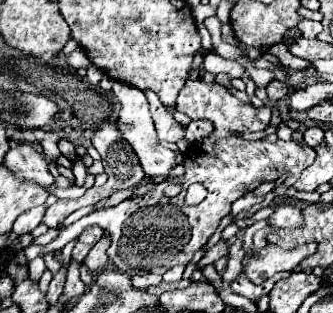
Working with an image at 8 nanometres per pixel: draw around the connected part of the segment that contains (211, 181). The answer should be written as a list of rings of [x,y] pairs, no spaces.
[[[189,79],[185,87],[179,91],[177,97],[177,111],[189,115],[191,119],[207,119],[213,123],[213,133],[197,143],[189,145],[189,151],[185,155],[185,173],[175,179],[175,183],[181,183],[183,189],[187,189],[191,183],[203,183],[209,191],[203,203],[197,207],[185,205],[185,191],[173,199],[163,195],[165,185],[169,185],[169,179],[155,185],[149,193],[141,197],[127,199],[111,209],[101,209],[95,213],[89,213],[87,217],[75,221],[73,225],[67,225],[59,231],[59,235],[47,243],[47,245],[29,245],[25,249],[27,259],[43,257],[51,251],[63,249],[71,239],[81,235],[81,229],[89,225],[99,225],[107,229],[113,239],[109,245],[109,259],[113,265],[127,275],[147,275],[157,273],[163,275],[171,267],[179,263],[189,263],[193,259],[193,253],[201,249],[213,231],[217,229],[219,221],[231,213],[231,203],[243,197],[245,193],[257,189],[265,181],[277,181],[281,175],[291,173],[299,175],[303,169],[307,169],[315,161],[315,151],[309,145],[297,145],[295,141],[245,141],[239,135],[249,131],[263,131],[269,127],[271,109],[269,107],[253,107],[251,103],[239,101],[233,97],[227,89],[223,89],[219,83],[205,83],[201,79]]]

